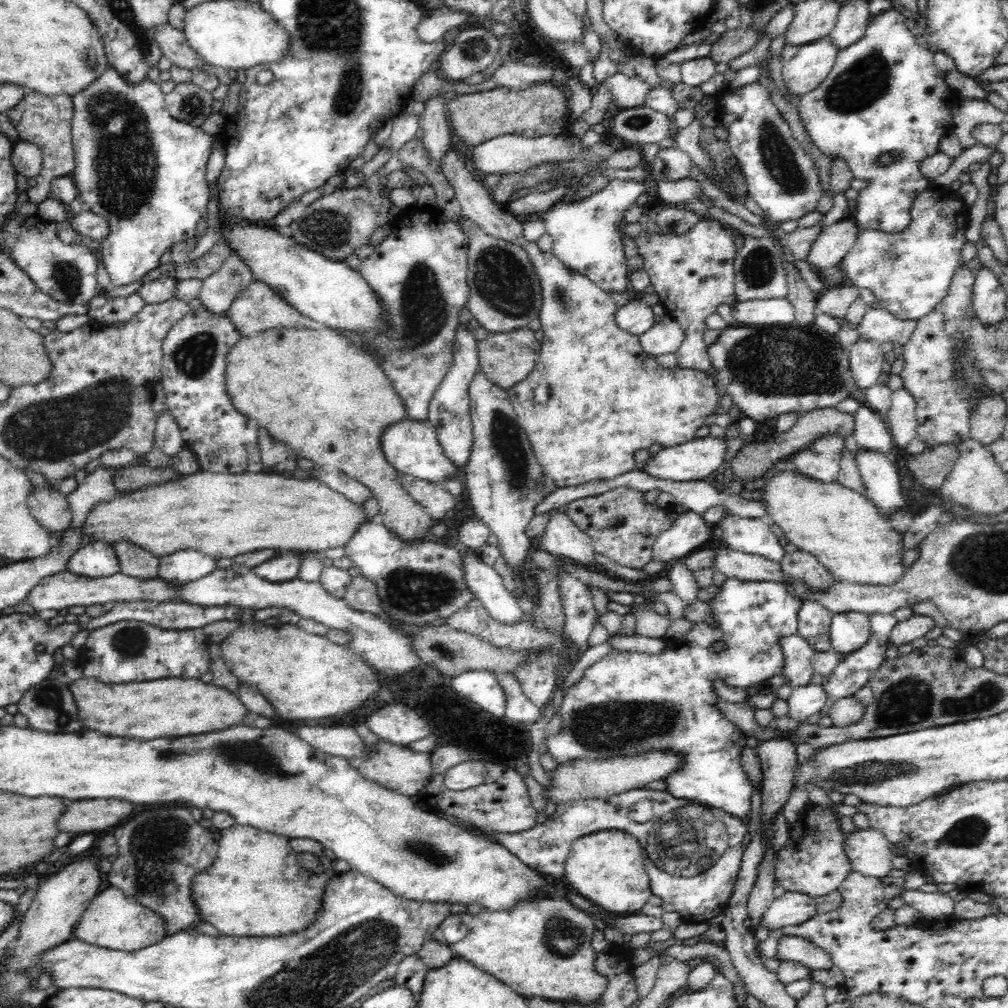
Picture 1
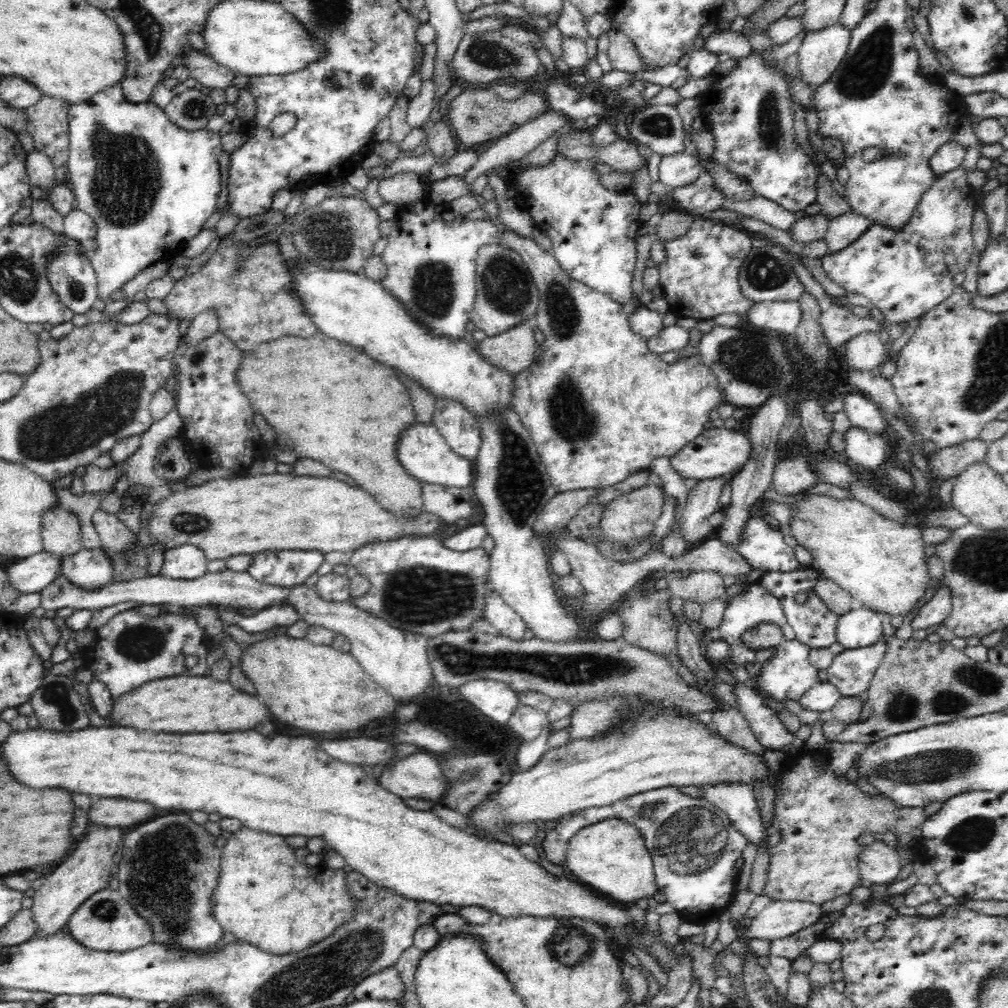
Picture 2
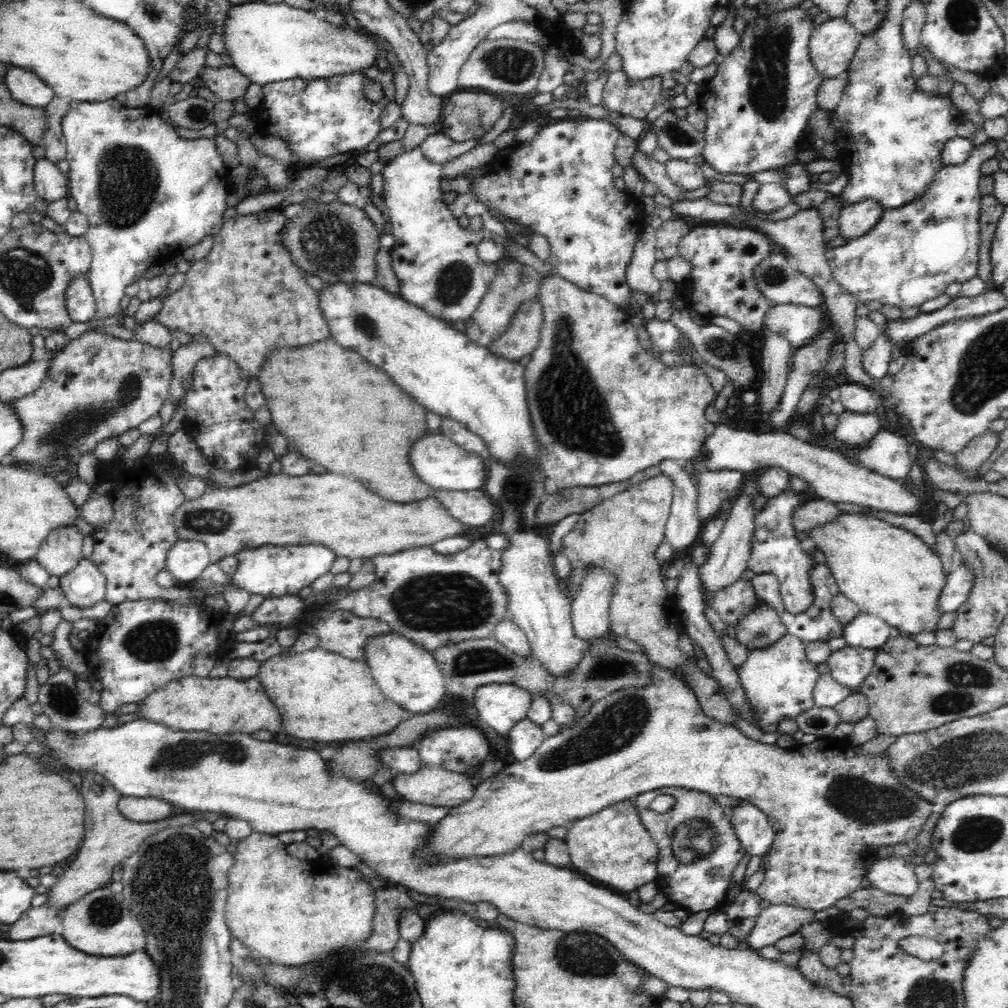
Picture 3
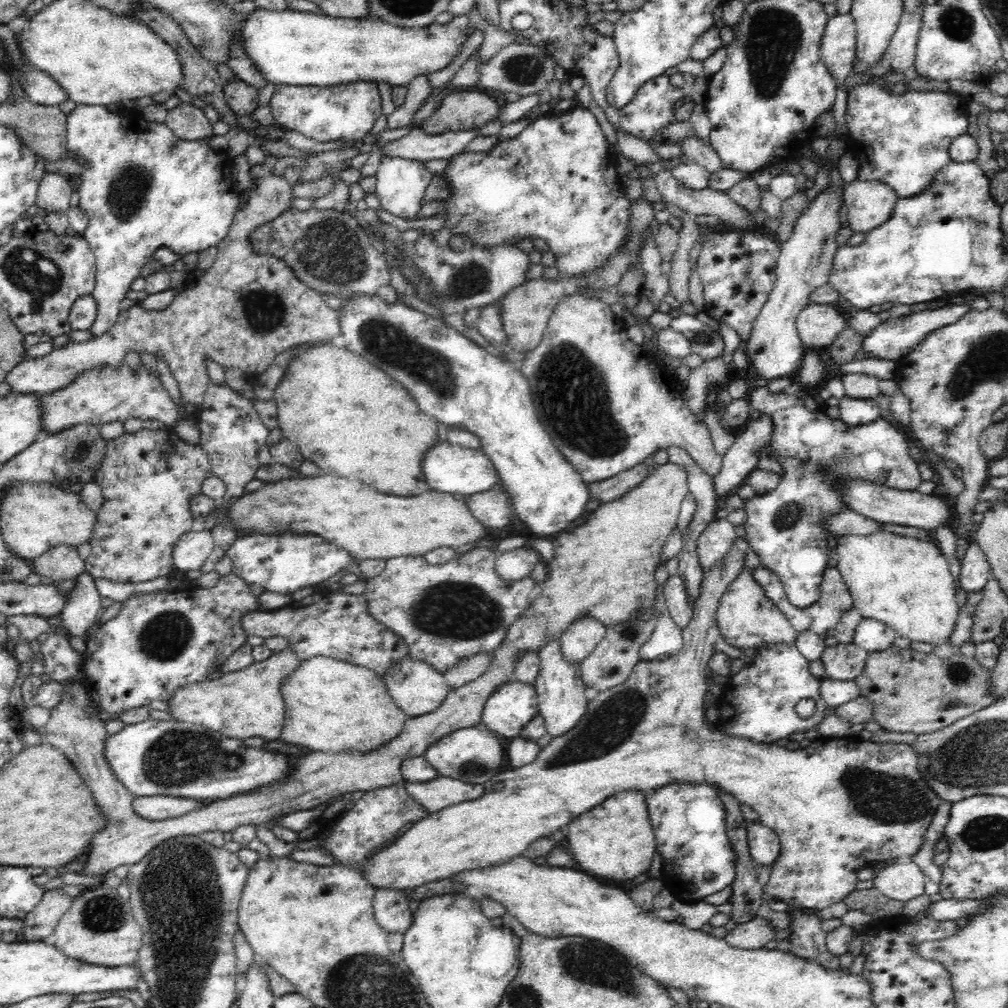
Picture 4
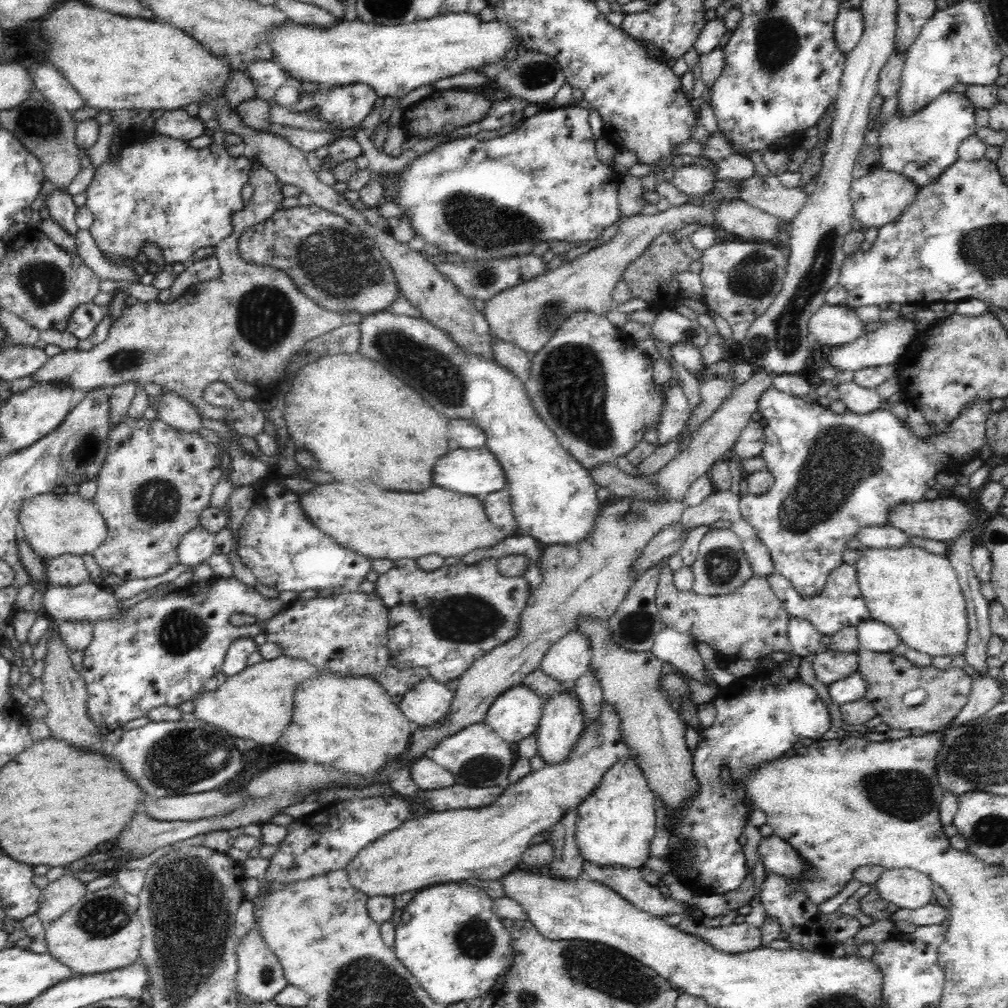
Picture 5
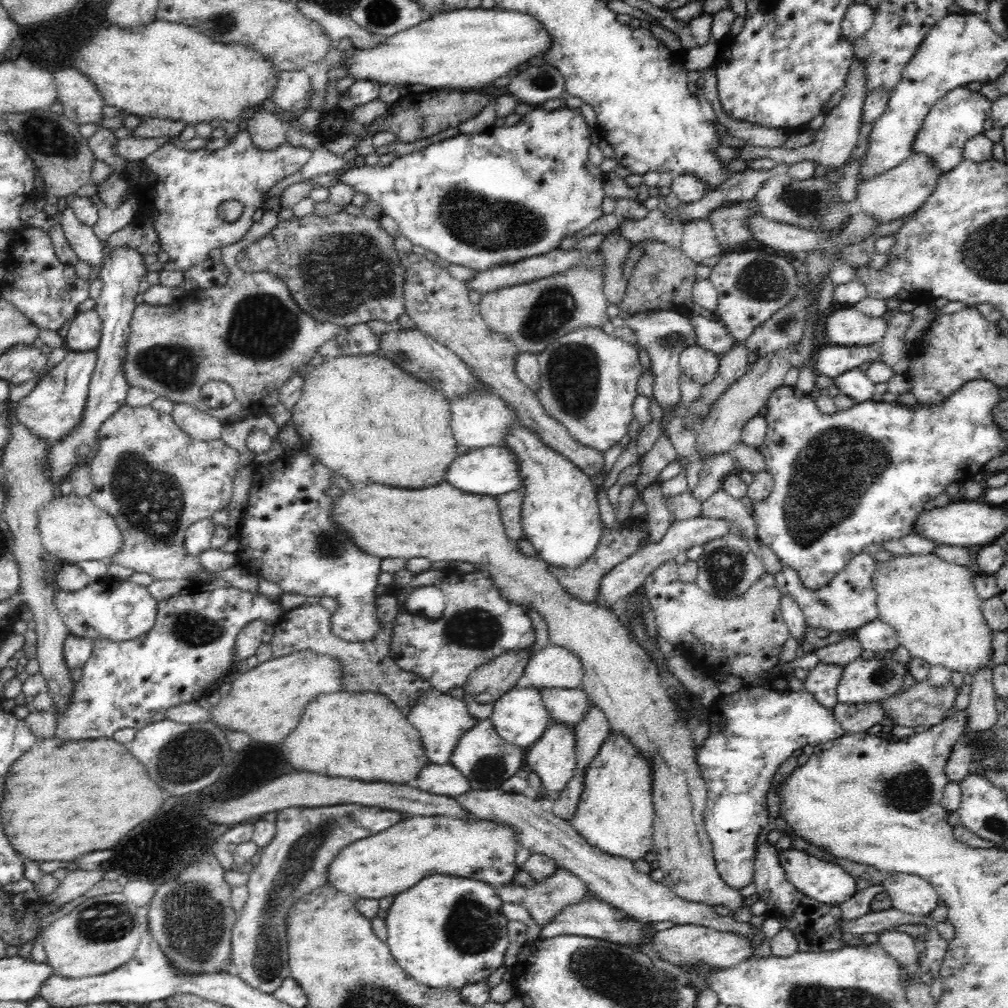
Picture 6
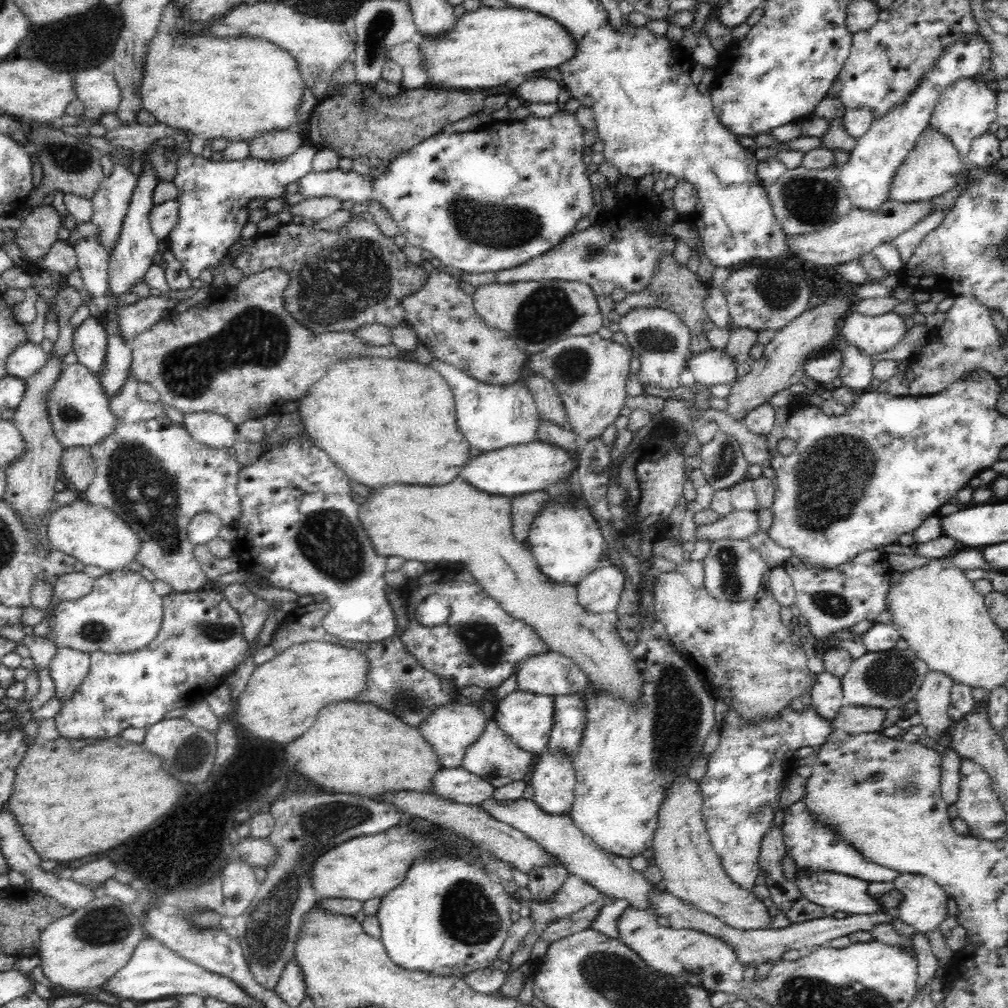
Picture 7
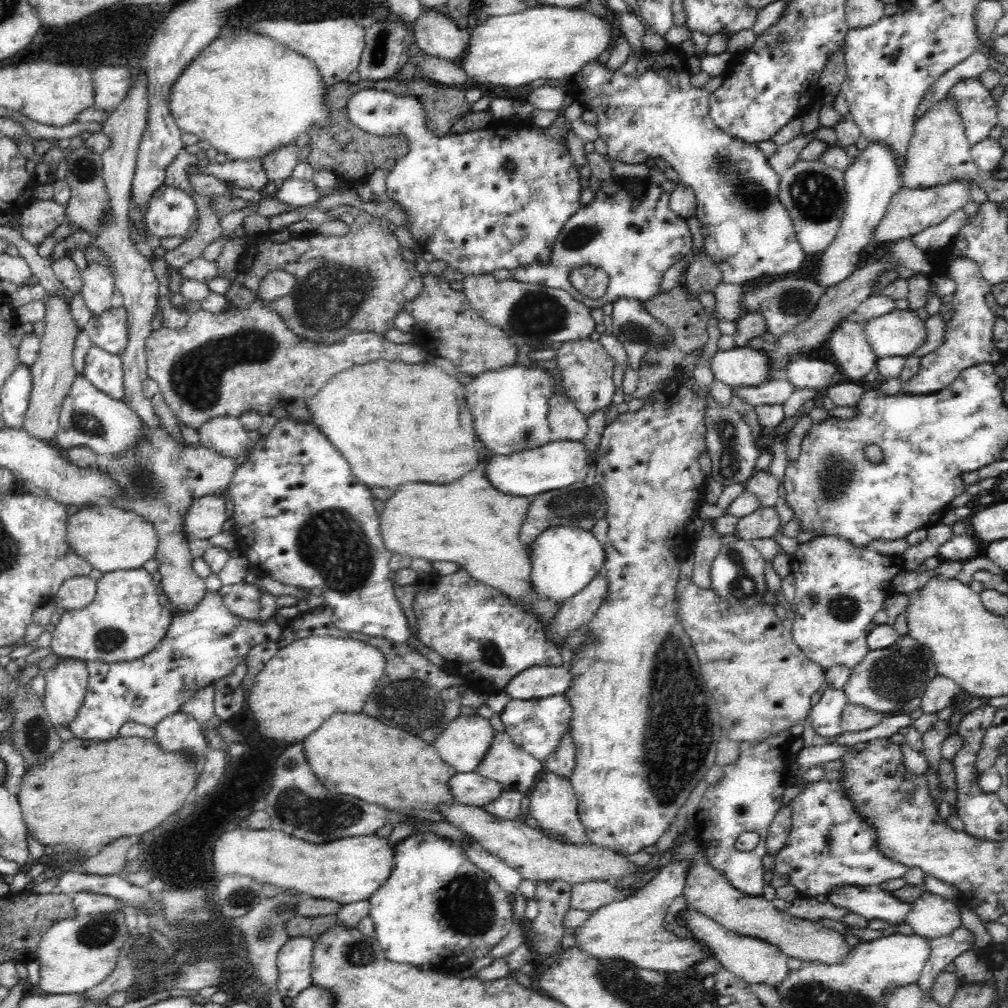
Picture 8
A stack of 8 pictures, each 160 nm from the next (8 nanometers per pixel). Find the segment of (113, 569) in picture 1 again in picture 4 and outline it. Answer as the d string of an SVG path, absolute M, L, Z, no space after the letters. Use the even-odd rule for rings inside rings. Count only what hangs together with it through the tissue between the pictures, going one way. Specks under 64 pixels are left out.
M84 570L74 579L76 585L68 592L68 601L62 610L60 626L66 629L69 636L83 636L97 622L96 616L101 609L102 597L95 586L95 579Z

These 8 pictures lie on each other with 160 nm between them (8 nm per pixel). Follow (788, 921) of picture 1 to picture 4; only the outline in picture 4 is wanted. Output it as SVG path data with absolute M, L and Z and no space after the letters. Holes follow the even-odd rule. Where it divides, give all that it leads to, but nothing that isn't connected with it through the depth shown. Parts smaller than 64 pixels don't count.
M754 917L745 923L738 923L733 930L727 932L723 939L730 945L744 950L764 949L764 946L775 940L778 930L767 918Z

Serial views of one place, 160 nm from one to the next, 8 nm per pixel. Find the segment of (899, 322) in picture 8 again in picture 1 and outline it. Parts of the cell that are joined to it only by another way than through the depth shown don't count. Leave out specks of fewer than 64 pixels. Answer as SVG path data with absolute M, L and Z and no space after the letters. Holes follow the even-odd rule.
M787 298L737 301L732 317L735 326L790 326L795 320L793 304Z

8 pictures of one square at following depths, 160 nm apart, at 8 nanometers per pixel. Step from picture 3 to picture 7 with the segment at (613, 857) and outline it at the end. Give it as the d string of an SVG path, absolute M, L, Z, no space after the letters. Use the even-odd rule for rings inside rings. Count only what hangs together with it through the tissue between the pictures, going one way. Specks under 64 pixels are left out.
M614 613L614 627L622 642L628 646L634 663L641 670L642 690L635 703L628 703L626 699L602 691L594 691L590 683L581 690L586 707L586 730L582 733L579 748L573 756L577 783L569 814L574 824L602 850L630 859L652 848L658 826L658 810L662 806L662 798L666 798L670 782L674 782L674 778L678 776L688 774L692 760L702 752L704 740L717 722L712 691L701 674L673 646L670 635L657 618L650 620L644 614L642 626L629 630L616 617Z

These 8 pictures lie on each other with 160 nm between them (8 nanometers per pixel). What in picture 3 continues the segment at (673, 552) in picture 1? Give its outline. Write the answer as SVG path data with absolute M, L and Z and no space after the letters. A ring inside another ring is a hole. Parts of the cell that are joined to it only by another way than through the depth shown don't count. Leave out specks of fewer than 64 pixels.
M717 470L697 473L698 519L706 523L723 514L722 502L742 486L746 474L740 470Z

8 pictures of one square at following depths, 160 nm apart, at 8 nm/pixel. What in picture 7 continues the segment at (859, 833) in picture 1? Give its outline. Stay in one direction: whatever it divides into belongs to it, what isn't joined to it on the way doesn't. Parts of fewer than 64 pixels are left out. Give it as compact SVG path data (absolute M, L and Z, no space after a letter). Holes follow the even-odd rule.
M899 873L894 887L902 892L897 918L916 932L938 930L948 916L948 895L937 882L919 874Z

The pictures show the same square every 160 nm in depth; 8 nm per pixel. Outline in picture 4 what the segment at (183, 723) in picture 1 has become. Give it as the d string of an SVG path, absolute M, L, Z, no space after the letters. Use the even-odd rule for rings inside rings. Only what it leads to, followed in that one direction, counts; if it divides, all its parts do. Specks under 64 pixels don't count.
M288 648L272 653L264 662L254 662L242 670L224 674L219 679L186 684L178 688L168 700L168 713L178 723L206 726L230 738L260 736L264 740L276 740L286 718L280 686L282 680L292 674L300 663L296 653Z

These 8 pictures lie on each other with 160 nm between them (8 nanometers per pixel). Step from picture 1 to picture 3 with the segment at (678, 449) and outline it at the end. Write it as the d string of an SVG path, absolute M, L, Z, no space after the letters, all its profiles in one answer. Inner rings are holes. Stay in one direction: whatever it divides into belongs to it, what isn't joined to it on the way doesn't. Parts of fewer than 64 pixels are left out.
M716 425L712 434L706 438L702 446L700 458L688 460L697 473L717 470L740 470L745 474L760 471L768 467L778 467L791 475L805 480L818 496L830 502L850 502L858 506L867 506L880 512L892 514L918 515L925 500L920 499L914 491L906 489L900 481L886 478L872 470L862 468L836 450L814 446L796 438L784 430L769 432L746 431Z

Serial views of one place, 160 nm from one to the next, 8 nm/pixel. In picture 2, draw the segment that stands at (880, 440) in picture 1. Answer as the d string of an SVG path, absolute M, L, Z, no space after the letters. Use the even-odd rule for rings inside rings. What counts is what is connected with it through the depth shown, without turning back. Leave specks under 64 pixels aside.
M847 393L841 397L844 411L852 427L862 429L868 433L881 435L887 422L882 416L881 409L862 393Z

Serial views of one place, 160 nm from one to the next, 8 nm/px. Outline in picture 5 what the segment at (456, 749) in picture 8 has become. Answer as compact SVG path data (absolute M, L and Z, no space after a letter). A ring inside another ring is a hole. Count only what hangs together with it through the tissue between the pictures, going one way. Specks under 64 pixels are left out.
M432 677L422 678L414 688L410 688L398 706L401 712L417 727L428 729L442 723L451 712L455 691Z

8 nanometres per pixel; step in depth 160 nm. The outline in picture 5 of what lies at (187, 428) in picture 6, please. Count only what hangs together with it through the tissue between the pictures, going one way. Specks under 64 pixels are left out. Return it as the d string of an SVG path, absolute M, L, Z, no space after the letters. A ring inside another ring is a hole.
M164 391L157 402L148 396L148 406L157 405L157 417L176 430L197 432L202 428L202 420L197 409L177 394Z

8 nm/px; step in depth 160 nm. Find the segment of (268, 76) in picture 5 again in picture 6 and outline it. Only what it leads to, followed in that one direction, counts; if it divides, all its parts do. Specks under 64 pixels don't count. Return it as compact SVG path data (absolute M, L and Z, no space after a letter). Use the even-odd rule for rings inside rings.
M302 70L280 71L277 73L278 82L272 92L270 101L282 111L296 115L296 120L304 114L311 103L310 75Z

